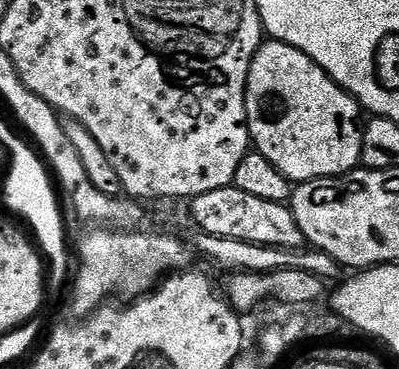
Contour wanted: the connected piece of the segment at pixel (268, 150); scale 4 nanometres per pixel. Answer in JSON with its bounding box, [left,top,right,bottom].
[245,39,362,182]

